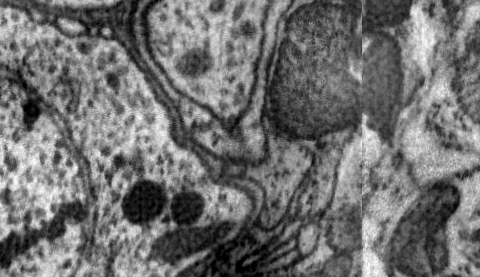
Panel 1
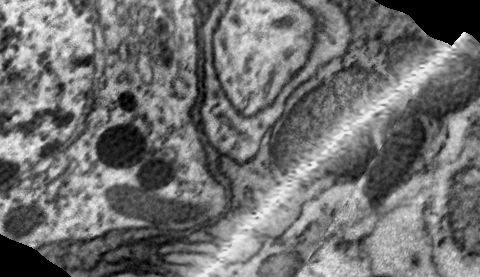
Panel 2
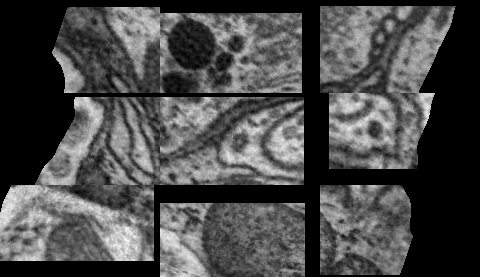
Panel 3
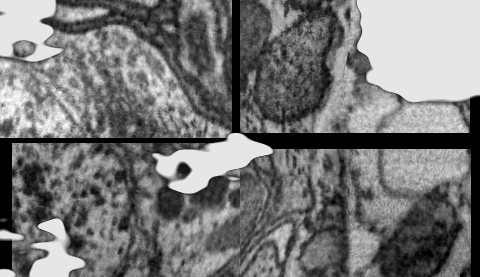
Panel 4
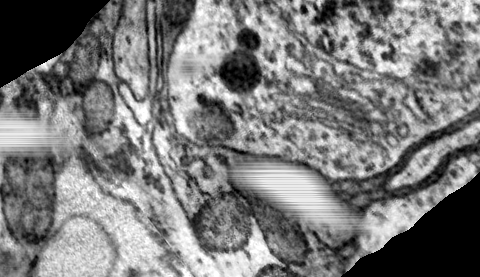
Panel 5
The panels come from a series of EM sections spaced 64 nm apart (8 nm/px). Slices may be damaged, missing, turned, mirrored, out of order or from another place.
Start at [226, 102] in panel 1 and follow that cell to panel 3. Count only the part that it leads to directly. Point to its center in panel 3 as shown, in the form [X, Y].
[356, 121]

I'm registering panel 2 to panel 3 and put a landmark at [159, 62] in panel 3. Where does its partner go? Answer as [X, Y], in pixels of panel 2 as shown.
[134, 202]

